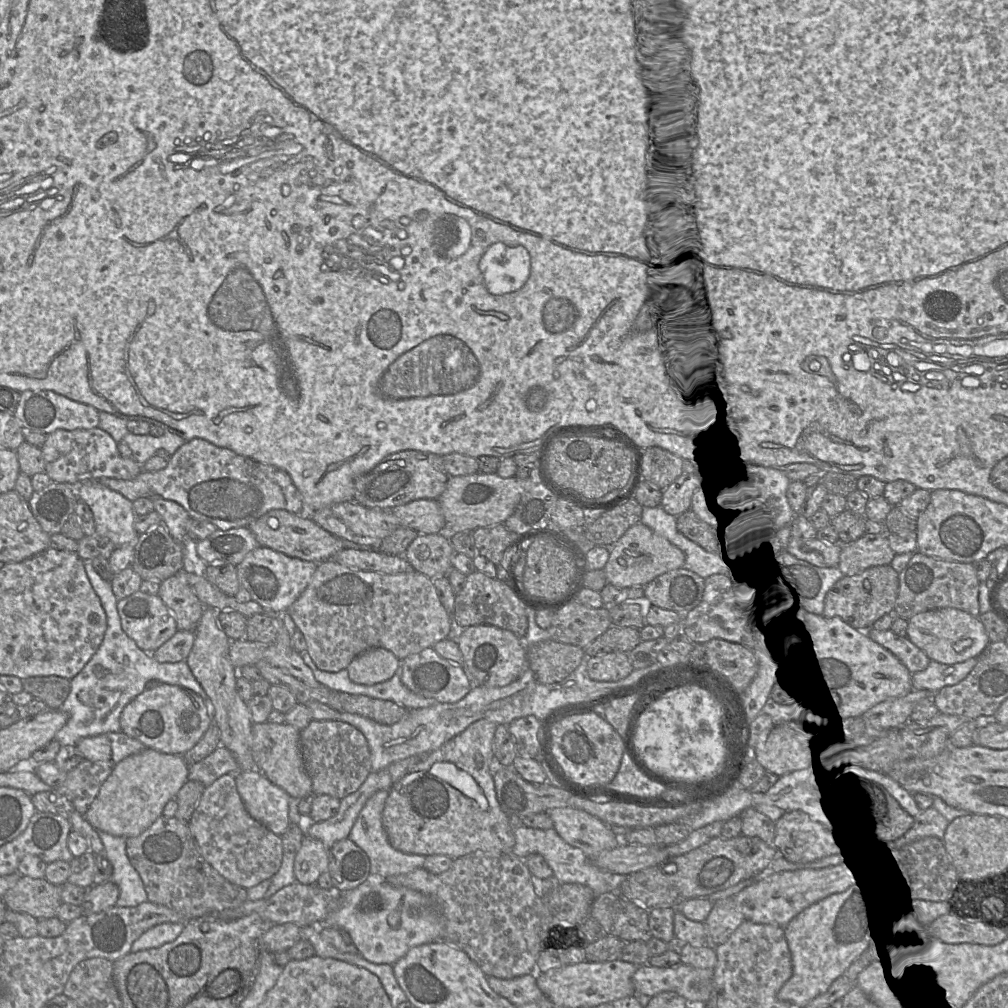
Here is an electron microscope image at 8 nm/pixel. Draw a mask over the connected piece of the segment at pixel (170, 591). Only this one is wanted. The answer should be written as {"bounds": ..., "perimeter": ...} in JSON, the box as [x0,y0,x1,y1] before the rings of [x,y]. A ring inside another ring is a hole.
{"bounds":[158,574,205,630],"perimeter":[[[175,574],[160,582],[158,596],[174,615],[179,630],[196,630],[205,606],[181,576]]]}

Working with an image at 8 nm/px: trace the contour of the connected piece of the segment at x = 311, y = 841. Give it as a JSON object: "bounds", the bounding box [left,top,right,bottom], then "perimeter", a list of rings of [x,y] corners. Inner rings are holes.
{"bounds":[295,836,329,885],"perimeter":[[[305,836],[299,850],[295,853],[295,882],[303,885],[316,885],[321,874],[329,866],[329,849],[314,838]]]}

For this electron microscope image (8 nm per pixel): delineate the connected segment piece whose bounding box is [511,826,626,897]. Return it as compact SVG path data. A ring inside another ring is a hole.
M520 826L513 832L515 845L511 853L522 860L531 854L541 855L552 869L553 877L558 883L584 885L593 891L595 897L605 893L619 893L619 887L626 876L597 868L581 850L567 844L554 829L541 830Z

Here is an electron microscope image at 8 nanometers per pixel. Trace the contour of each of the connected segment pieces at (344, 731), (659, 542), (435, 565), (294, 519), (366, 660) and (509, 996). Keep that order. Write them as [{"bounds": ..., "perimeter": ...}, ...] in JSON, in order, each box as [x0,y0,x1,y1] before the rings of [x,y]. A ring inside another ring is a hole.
[{"bounds":[300,720,371,799],"perimeter":[[[315,720],[300,731],[301,753],[315,795],[342,799],[355,792],[371,772],[370,750],[363,733],[340,720]]]},{"bounds":[604,522,685,587],"perimeter":[[[641,522],[632,525],[609,552],[604,571],[608,582],[617,587],[645,586],[657,576],[683,567],[685,562],[682,550]]]},{"bounds":[403,533,454,578],"perimeter":[[[446,533],[418,534],[407,547],[403,557],[415,571],[429,578],[448,575],[452,568],[454,549]]]},{"bounds":[248,509,344,563],"perimeter":[[[275,509],[253,521],[248,528],[254,534],[259,546],[271,548],[290,557],[320,563],[333,558],[344,549],[344,541],[316,524],[308,515],[295,514]]]},{"bounds":[346,648,400,685],"perimeter":[[[372,648],[355,657],[346,668],[349,678],[362,685],[391,679],[400,670],[400,660],[385,648]]]},{"bounds":[487,974,545,1006],"perimeter":[[[527,974],[513,979],[487,977],[490,988],[507,999],[514,1006],[537,1002],[545,997],[536,984],[534,974]]]}]

